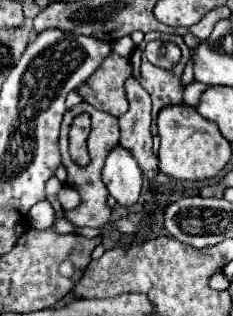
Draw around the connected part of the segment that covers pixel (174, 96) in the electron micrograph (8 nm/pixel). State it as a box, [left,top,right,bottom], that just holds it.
[137,40,191,118]

